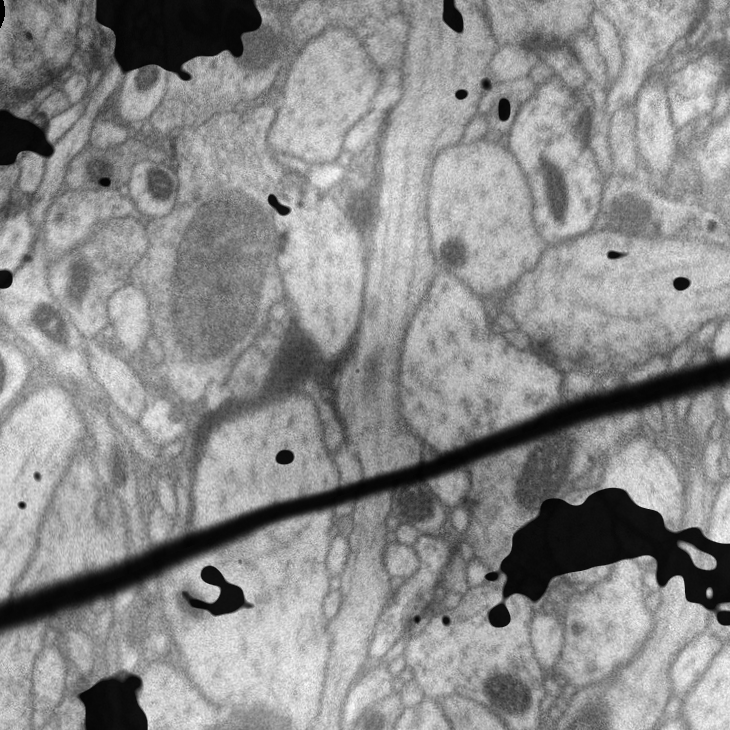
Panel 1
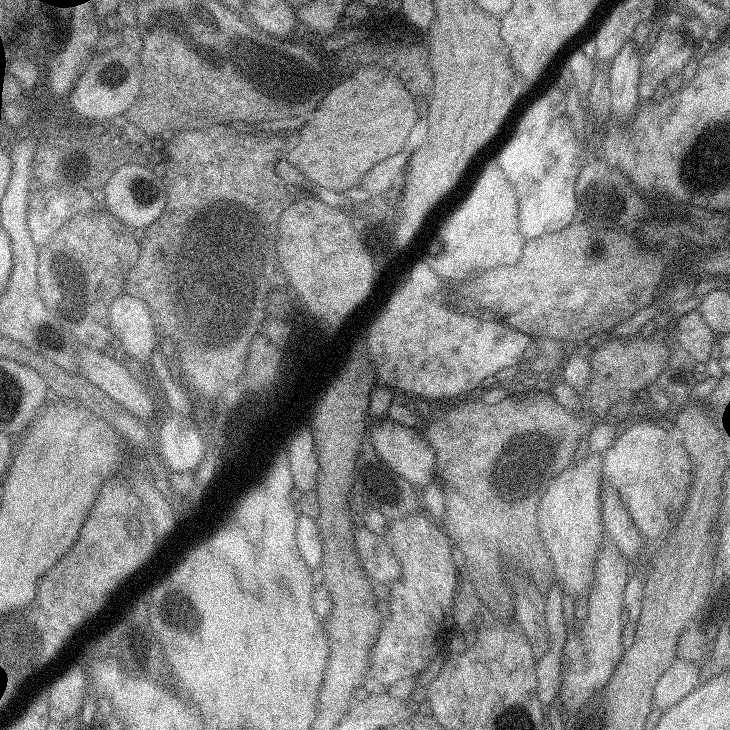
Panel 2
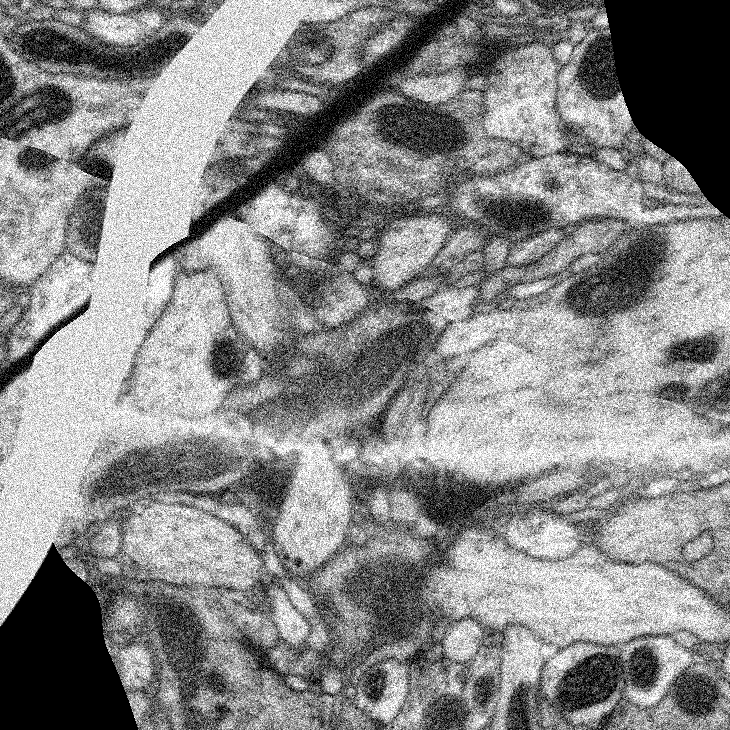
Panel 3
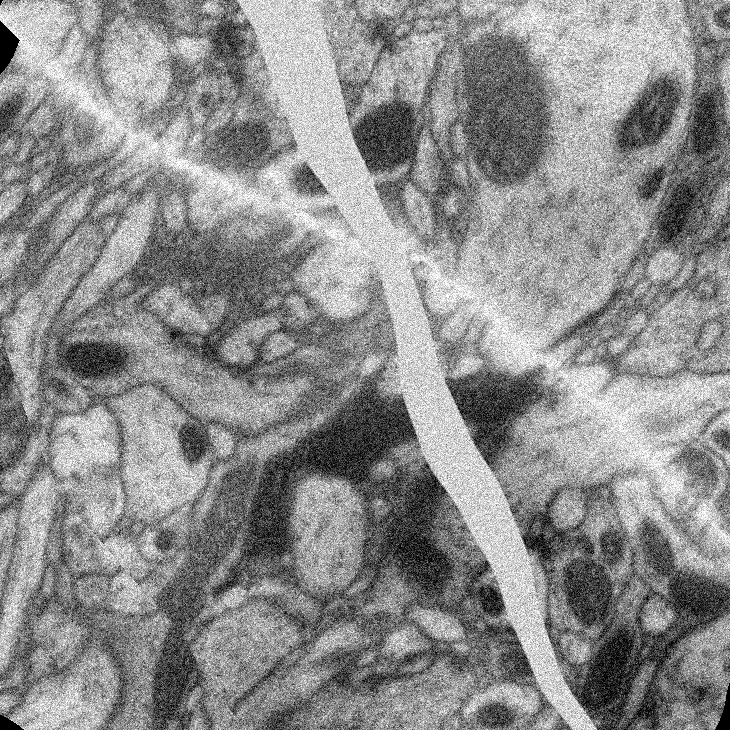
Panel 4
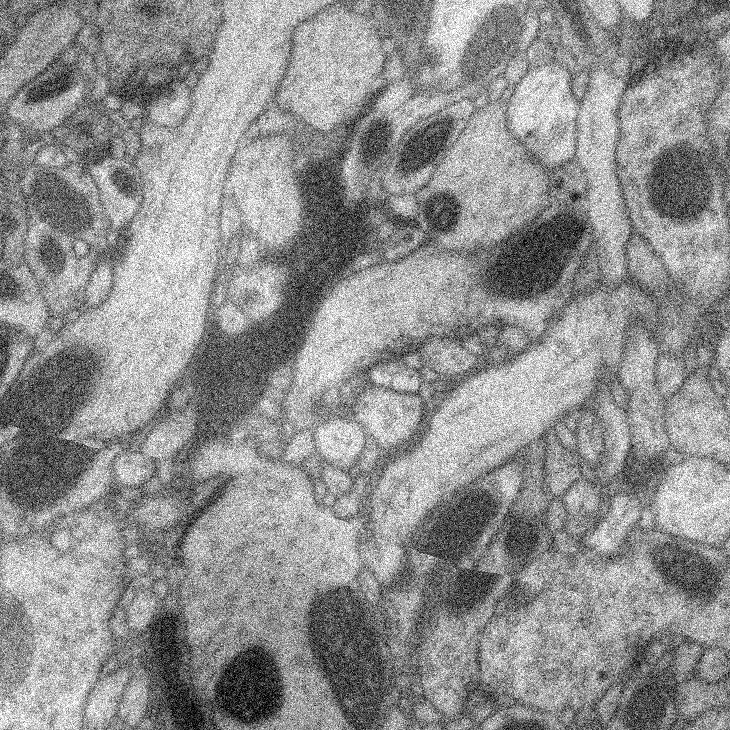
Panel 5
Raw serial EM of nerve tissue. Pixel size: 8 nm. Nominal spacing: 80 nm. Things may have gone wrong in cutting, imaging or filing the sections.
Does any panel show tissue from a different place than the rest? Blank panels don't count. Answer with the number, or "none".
none

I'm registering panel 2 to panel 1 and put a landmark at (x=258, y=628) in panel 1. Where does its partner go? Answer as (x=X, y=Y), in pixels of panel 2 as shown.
(x=243, y=629)

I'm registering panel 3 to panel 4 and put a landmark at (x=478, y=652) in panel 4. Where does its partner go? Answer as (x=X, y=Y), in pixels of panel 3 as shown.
(x=333, y=716)

